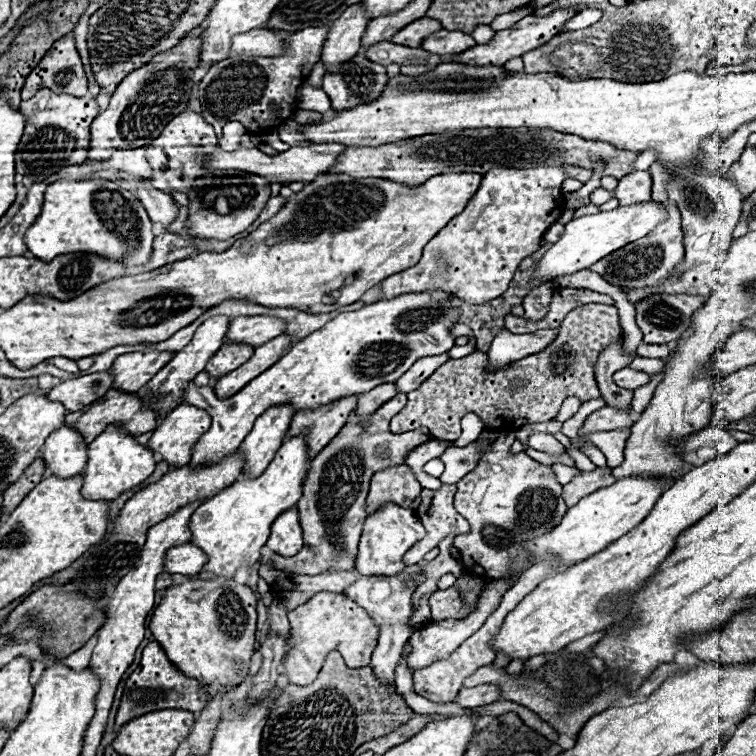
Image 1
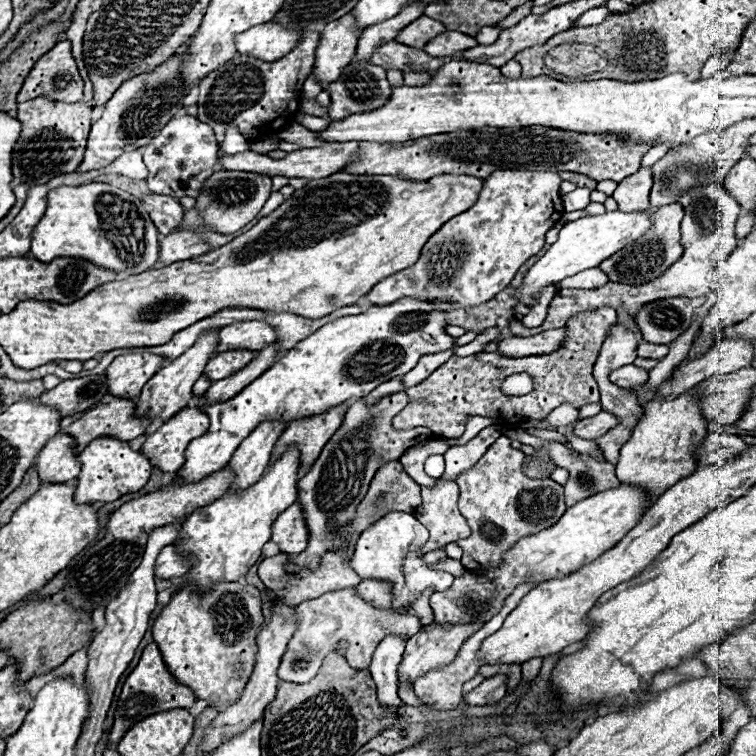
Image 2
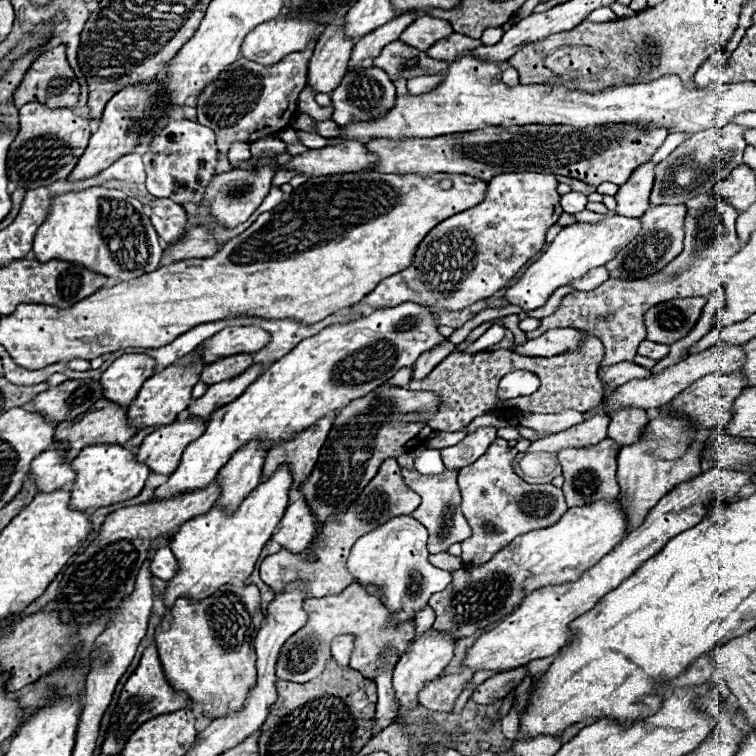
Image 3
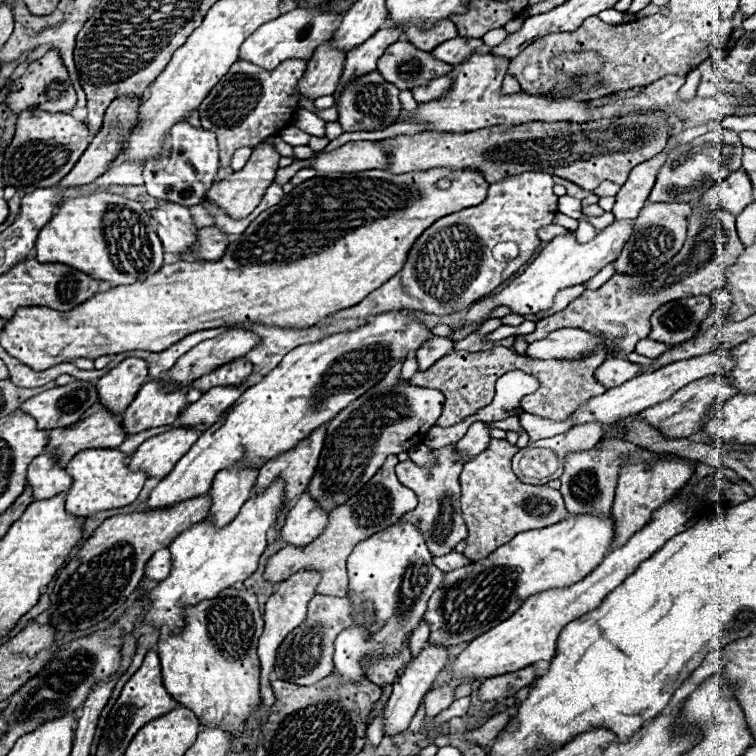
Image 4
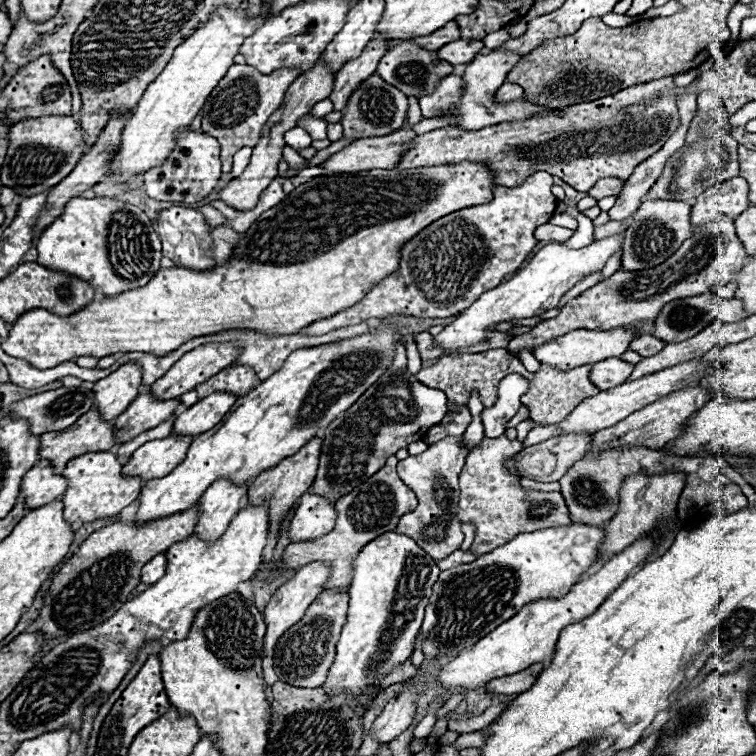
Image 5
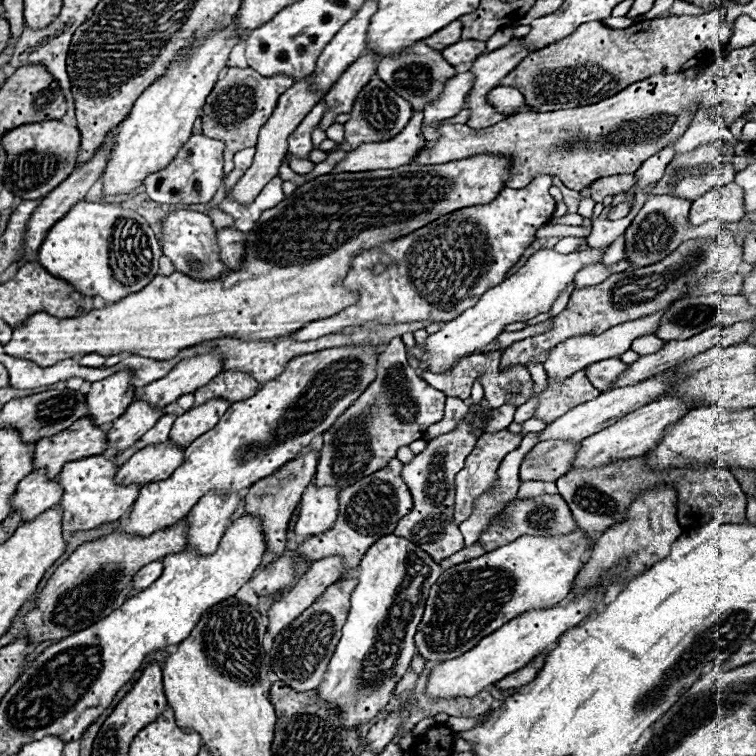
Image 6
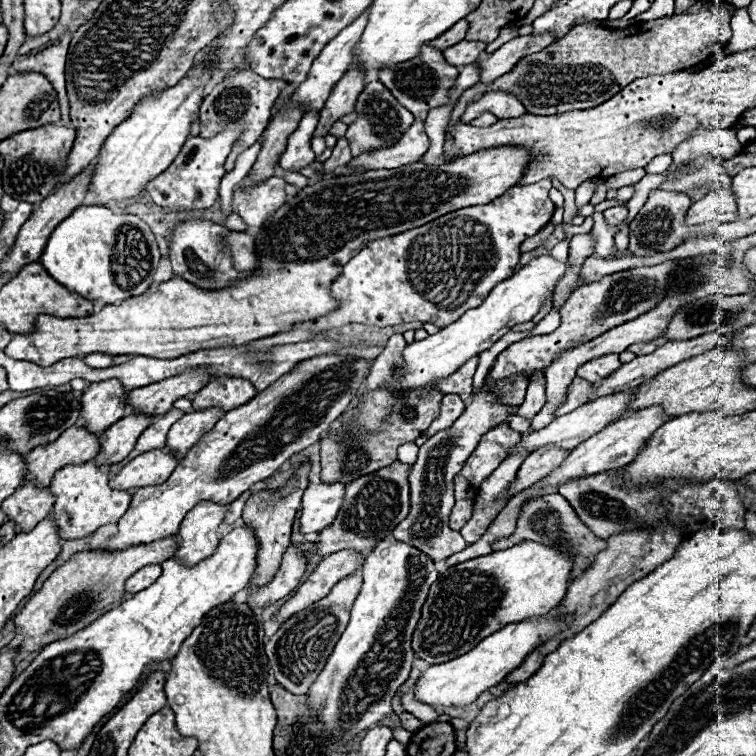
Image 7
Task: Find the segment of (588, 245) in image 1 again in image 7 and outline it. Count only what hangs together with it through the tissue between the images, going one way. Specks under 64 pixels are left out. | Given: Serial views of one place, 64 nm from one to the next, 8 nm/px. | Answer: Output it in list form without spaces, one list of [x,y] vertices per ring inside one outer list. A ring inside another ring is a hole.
[[[542,254],[532,258],[526,266],[522,266],[518,272],[514,272],[508,280],[500,282],[480,306],[466,310],[456,322],[442,328],[440,332],[412,342],[404,350],[404,368],[406,376],[398,378],[398,386],[404,390],[424,386],[424,388],[436,388],[436,378],[446,378],[452,372],[456,372],[468,358],[478,356],[480,352],[488,350],[498,338],[502,338],[514,324],[522,324],[532,320],[542,304],[548,300],[548,296],[554,292],[556,284],[562,280],[566,270],[570,268],[570,262],[556,260],[550,254]]]

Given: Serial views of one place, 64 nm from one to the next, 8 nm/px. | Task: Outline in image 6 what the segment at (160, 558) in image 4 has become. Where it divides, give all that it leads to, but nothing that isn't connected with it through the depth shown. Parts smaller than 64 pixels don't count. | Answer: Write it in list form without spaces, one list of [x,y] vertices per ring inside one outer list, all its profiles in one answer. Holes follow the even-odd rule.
[[[154,560],[152,564],[146,564],[144,568],[140,568],[140,572],[134,576],[134,582],[132,582],[132,586],[134,588],[148,588],[150,584],[154,584],[158,578],[160,578],[160,574],[162,574],[162,560]]]

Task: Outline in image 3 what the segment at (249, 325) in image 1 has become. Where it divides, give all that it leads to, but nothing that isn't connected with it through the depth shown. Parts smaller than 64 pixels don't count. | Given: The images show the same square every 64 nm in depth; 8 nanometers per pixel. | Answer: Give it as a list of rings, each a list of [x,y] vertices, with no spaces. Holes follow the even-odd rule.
[[[228,326],[202,342],[204,364],[230,356],[232,352],[256,352],[268,344],[270,334],[258,326]]]

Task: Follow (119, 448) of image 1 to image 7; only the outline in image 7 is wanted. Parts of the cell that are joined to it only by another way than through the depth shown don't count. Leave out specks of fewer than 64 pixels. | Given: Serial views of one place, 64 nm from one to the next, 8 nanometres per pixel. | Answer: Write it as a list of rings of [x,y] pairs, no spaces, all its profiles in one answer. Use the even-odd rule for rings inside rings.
[[[92,460],[84,464],[70,464],[64,466],[62,470],[56,472],[50,490],[56,494],[56,504],[54,504],[54,518],[58,524],[58,534],[62,540],[72,540],[72,538],[84,538],[92,534],[96,528],[120,520],[124,512],[128,510],[128,504],[132,500],[130,490],[112,490],[108,480],[110,466],[96,466]]]

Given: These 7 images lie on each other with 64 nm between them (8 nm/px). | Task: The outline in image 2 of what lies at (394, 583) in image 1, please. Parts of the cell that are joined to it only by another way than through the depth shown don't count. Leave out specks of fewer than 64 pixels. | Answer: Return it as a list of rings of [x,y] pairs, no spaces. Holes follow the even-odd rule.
[[[362,580],[360,586],[356,586],[356,592],[360,594],[362,600],[370,602],[374,608],[378,610],[390,610],[396,612],[396,608],[392,606],[394,602],[394,594],[392,594],[392,582],[384,582],[384,580]],[[394,634],[386,636],[378,644],[370,662],[370,672],[378,686],[378,700],[388,708],[396,708],[402,704],[402,700],[396,694],[398,688],[396,684],[398,684],[398,664],[404,654],[404,644],[406,638],[402,636],[394,636]]]

